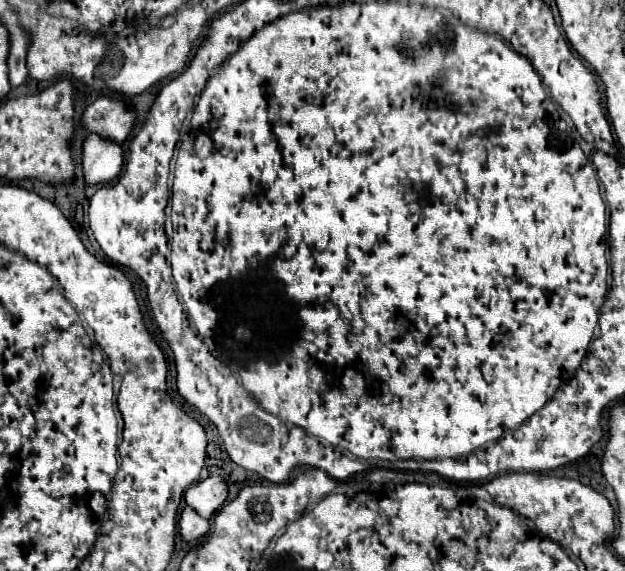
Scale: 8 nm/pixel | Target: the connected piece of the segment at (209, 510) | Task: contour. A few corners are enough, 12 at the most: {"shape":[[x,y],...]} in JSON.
{"shape":[[221,476],[193,484],[185,502],[203,518],[223,506],[229,492]]}

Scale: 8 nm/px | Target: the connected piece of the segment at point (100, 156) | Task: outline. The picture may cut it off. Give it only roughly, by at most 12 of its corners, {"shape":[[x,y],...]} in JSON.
{"shape":[[89,134],[83,144],[87,184],[119,176],[123,146]]}

